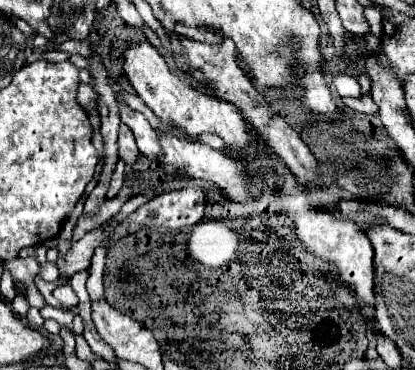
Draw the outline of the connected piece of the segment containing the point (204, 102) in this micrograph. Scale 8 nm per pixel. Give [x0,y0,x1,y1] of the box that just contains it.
[124,41,250,151]

